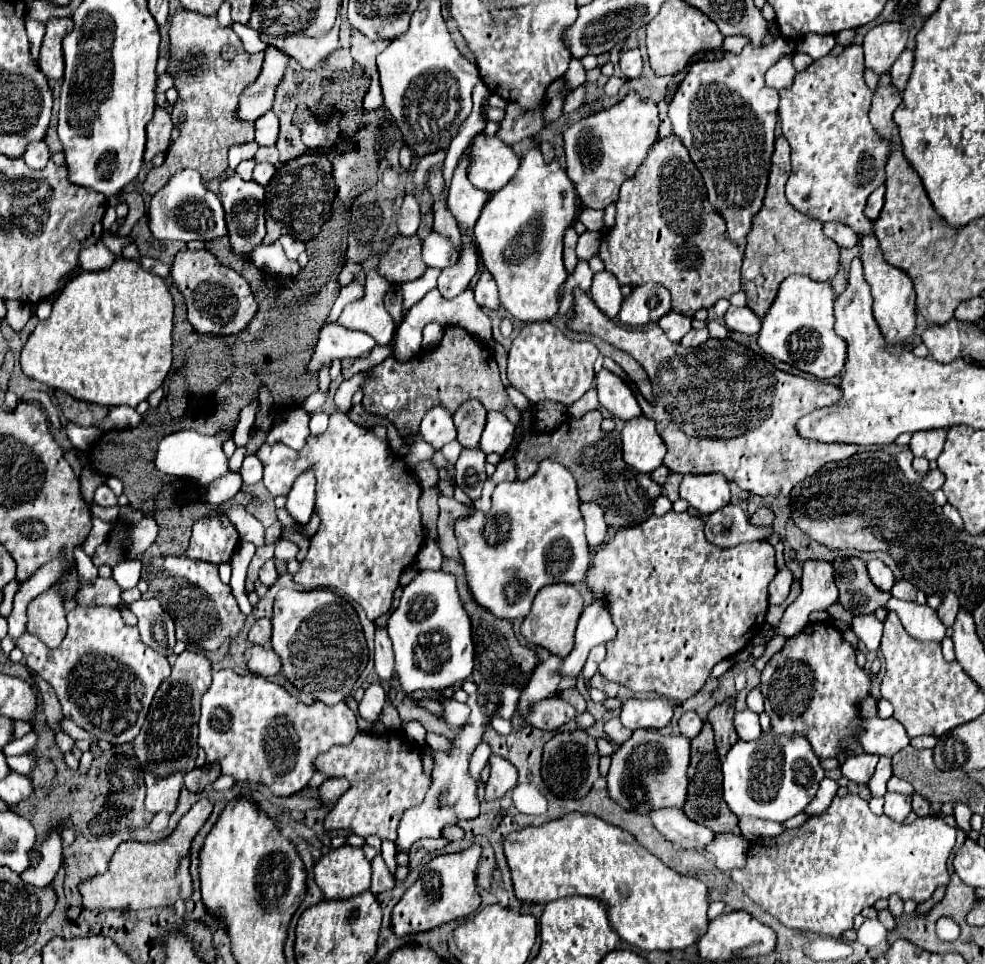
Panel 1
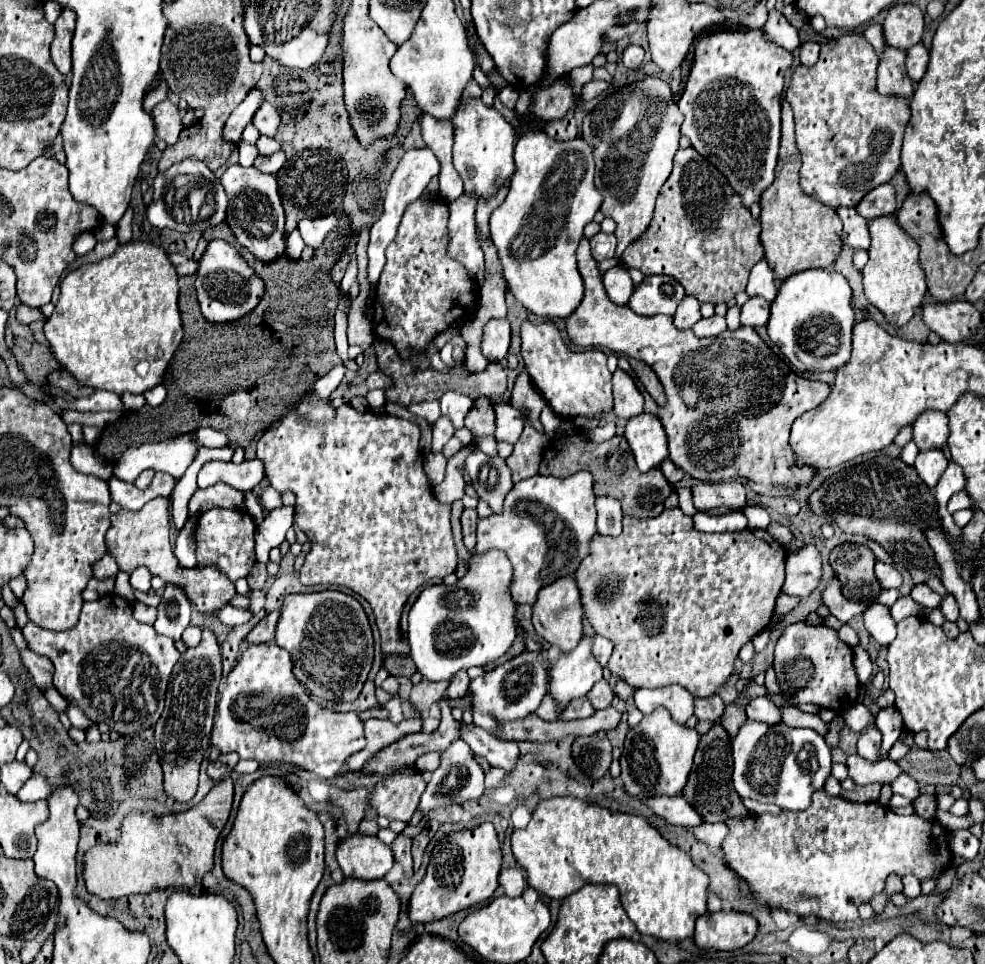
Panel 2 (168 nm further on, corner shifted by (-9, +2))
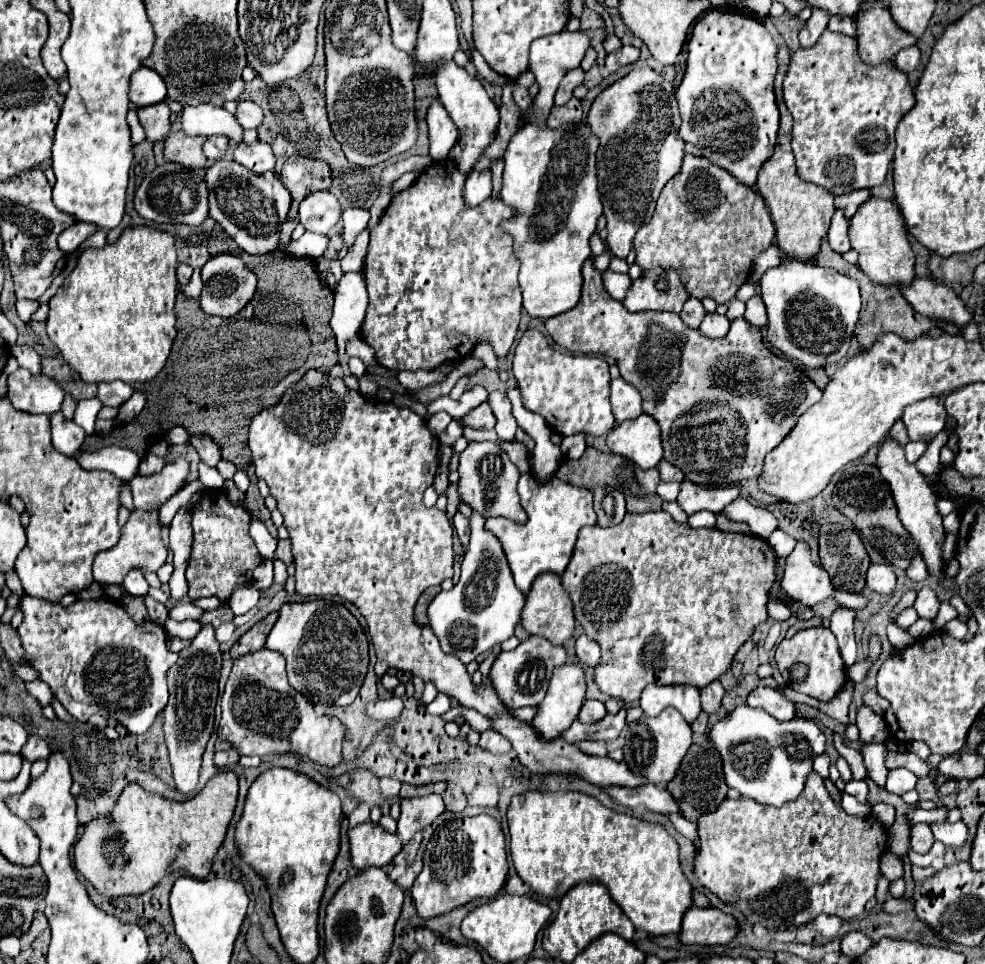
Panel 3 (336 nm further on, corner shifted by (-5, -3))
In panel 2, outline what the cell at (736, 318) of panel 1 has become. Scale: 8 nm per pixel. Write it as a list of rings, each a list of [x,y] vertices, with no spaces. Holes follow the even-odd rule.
[[[752,297],[740,307],[740,323],[748,327],[762,327],[770,319],[770,303],[762,297]]]

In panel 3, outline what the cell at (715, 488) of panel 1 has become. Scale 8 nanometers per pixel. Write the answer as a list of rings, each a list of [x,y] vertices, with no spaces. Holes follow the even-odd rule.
[[[684,480],[680,484],[680,494],[678,494],[676,502],[682,506],[682,510],[686,514],[694,514],[700,510],[708,510],[708,512],[718,514],[724,510],[724,506],[728,506],[728,502],[732,502],[738,496],[740,496],[740,492],[734,486],[704,488],[694,482]]]

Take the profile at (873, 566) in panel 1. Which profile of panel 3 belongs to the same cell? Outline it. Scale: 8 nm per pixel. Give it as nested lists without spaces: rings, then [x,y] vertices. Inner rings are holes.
[[[870,564],[866,572],[866,586],[878,594],[892,594],[896,586],[896,576],[884,564]]]

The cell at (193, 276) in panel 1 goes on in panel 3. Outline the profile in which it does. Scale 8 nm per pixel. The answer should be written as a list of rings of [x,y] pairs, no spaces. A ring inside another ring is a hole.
[[[220,254],[220,256],[210,258],[202,268],[202,282],[204,282],[204,288],[200,294],[202,310],[206,314],[222,316],[222,318],[238,314],[250,302],[250,298],[254,296],[254,290],[256,290],[256,276],[234,254]]]

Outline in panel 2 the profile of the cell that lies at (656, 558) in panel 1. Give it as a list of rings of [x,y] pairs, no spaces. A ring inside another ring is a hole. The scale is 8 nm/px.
[[[674,507],[674,509],[664,509],[654,519],[624,517],[622,533],[618,537],[602,537],[602,535],[592,537],[590,555],[580,563],[580,567],[576,571],[576,581],[578,581],[580,593],[582,593],[584,615],[588,617],[590,625],[594,627],[594,631],[598,635],[602,635],[614,643],[614,651],[608,661],[608,669],[614,677],[628,681],[632,687],[662,689],[662,687],[670,687],[670,685],[680,685],[680,687],[688,689],[694,697],[710,697],[732,675],[732,667],[738,657],[738,651],[748,641],[752,641],[760,631],[764,631],[768,627],[768,623],[772,621],[776,597],[784,583],[784,563],[786,563],[784,547],[778,541],[774,541],[766,531],[746,529],[740,533],[702,533],[702,531],[694,529],[692,517],[684,515],[680,507]]]

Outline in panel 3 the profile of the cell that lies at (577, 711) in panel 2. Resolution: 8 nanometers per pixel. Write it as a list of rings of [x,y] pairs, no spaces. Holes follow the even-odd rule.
[[[586,700],[584,702],[584,706],[582,706],[582,710],[580,710],[580,722],[584,722],[584,724],[592,724],[592,722],[598,722],[598,720],[602,720],[606,716],[606,706],[602,704],[602,702],[598,702],[598,700]]]

